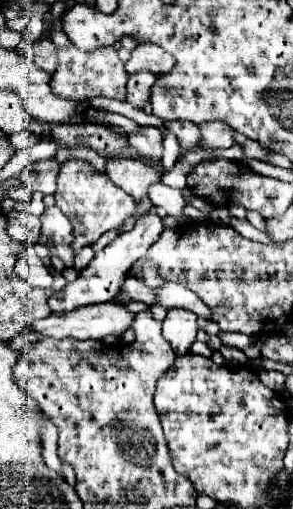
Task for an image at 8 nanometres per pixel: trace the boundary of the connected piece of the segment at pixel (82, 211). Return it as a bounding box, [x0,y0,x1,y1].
[54,161,136,251]

